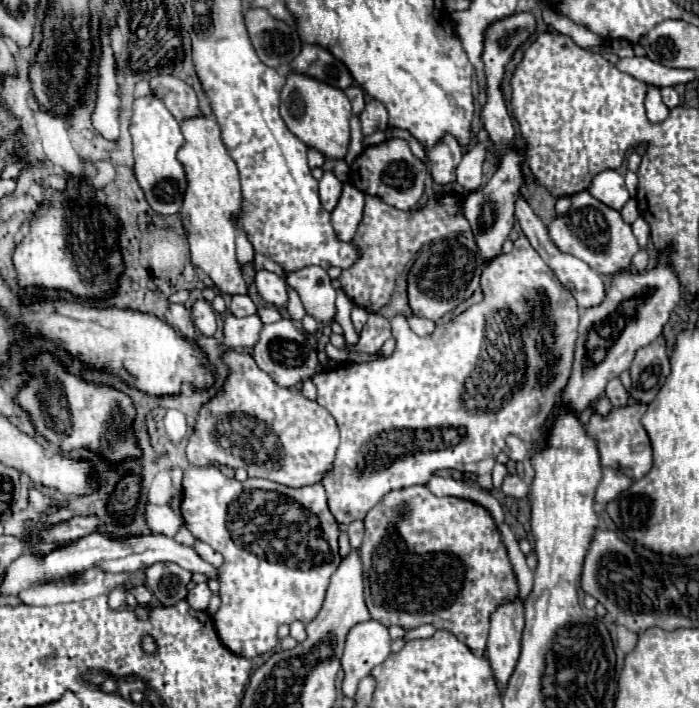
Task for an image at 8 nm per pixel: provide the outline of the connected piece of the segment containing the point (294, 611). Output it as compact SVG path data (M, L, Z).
M192 467L192 469L188 469L184 473L184 483L182 485L184 485L184 497L182 497L180 511L182 511L186 527L190 529L190 533L198 541L208 543L210 547L214 547L216 551L220 551L224 555L224 565L220 567L220 599L222 599L222 603L220 603L218 611L214 613L214 627L216 627L218 637L222 639L222 643L232 653L238 653L238 655L242 655L246 659L254 659L254 657L270 653L274 649L274 645L276 645L276 631L278 631L280 625L290 625L294 621L310 623L318 615L318 611L320 611L320 607L324 603L324 595L326 595L330 577L338 569L338 565L342 561L342 557L338 553L340 529L338 529L338 521L334 519L334 515L328 509L324 485L322 483L314 483L314 485L306 485L306 487L300 487L300 489L292 489L292 487L286 487L286 485L280 485L280 483L274 483L274 481L268 481L268 479L246 479L244 483L240 483L236 479L228 479L216 467L202 467L202 469Z

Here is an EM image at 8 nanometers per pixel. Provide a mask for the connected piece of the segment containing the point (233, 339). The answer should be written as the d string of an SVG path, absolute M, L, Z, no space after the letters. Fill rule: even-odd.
M232 313L224 319L224 337L222 345L226 349L244 349L254 347L254 341L258 341L262 321L258 315L250 317L234 317Z

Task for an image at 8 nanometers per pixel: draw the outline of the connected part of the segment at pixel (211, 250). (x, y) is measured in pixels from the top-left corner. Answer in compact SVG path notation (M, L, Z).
M196 115L188 117L180 123L184 145L178 149L176 157L182 163L188 179L188 187L184 193L182 203L182 225L190 247L190 261L192 265L200 267L220 291L236 295L236 293L248 293L248 287L242 279L242 269L236 261L234 241L236 241L236 217L240 209L240 179L238 179L238 167L226 153L226 147L222 145L220 129L214 121L214 117Z

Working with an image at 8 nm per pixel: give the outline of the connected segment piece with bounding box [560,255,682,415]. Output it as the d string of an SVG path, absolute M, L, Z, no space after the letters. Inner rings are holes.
M658 255L658 267L648 273L620 271L612 277L612 287L606 293L606 301L598 309L586 309L580 315L578 341L574 353L574 367L568 385L562 391L560 403L580 415L586 407L596 403L604 393L610 379L620 377L638 349L650 345L662 335L670 311L678 305L680 291L678 275L668 267L666 255Z

